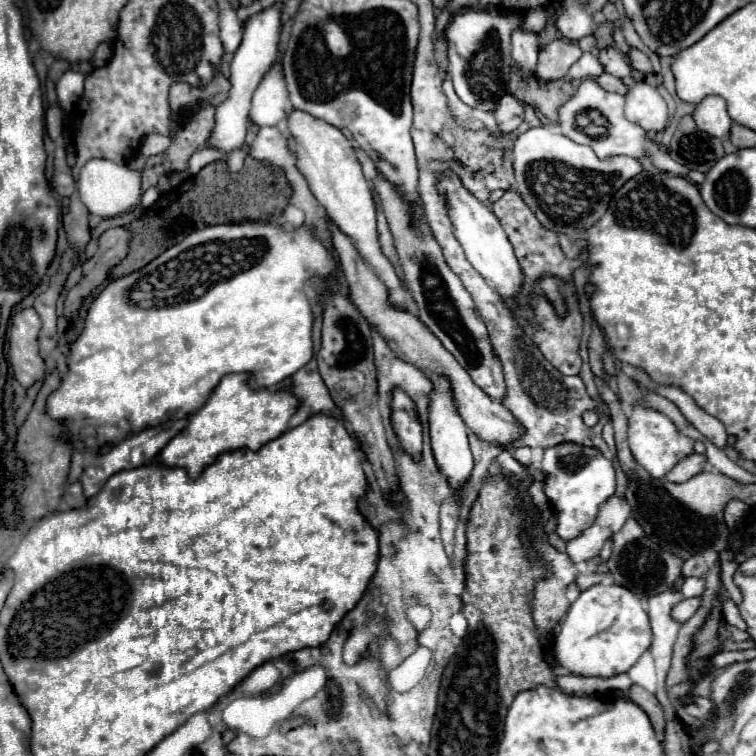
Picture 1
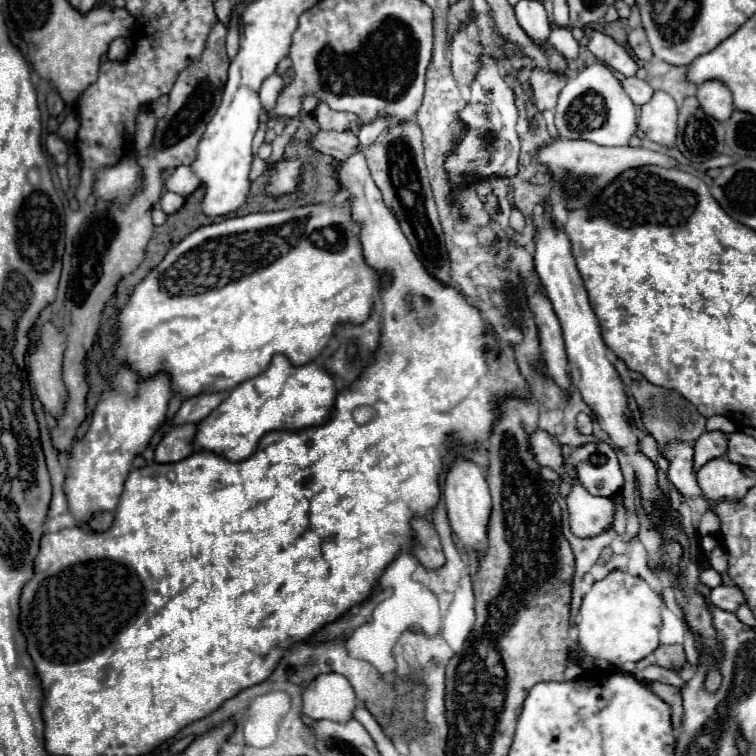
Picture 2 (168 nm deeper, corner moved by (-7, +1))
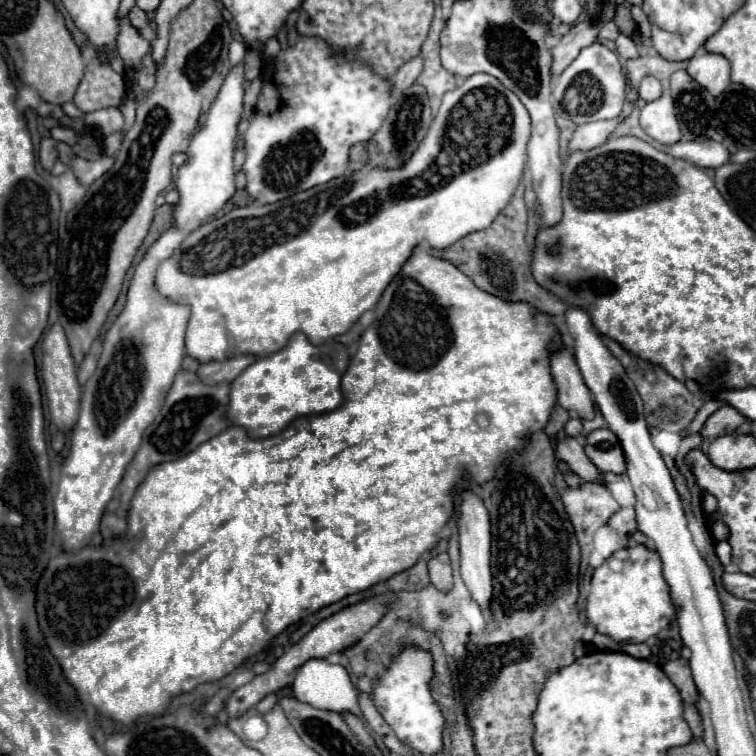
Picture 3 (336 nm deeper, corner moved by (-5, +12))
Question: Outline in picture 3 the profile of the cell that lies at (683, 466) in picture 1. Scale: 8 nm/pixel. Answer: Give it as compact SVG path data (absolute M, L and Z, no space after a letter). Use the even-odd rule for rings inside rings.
M721 406L717 412L713 412L707 418L707 422L703 424L703 428L701 428L699 434L703 436L703 440L715 440L719 436L737 432L745 422L747 422L747 418L741 416L735 408Z

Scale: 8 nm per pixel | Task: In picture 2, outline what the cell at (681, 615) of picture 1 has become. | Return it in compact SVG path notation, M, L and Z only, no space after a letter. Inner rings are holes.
M719 585L711 591L711 603L725 611L737 611L741 603L745 603L745 595L737 585Z

